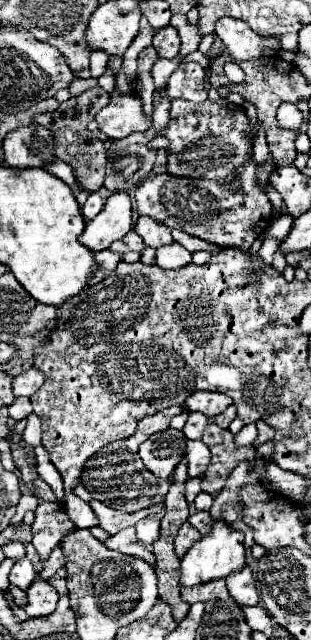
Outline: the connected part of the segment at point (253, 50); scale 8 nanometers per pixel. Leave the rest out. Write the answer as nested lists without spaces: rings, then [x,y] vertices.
[[[237,18],[217,20],[215,34],[235,60],[259,58],[263,56],[265,50],[277,50],[281,46],[277,36],[259,36],[249,28],[245,20],[237,20]]]

